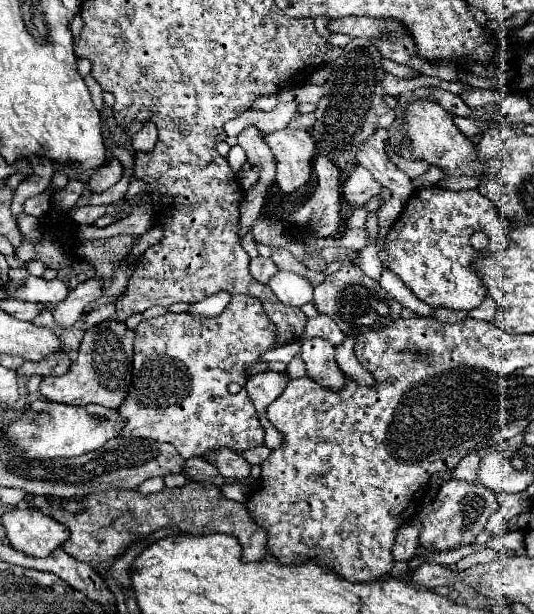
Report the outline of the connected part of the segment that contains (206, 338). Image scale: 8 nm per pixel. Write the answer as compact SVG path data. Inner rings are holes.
M233 294L231 302L217 318L197 318L197 314L165 314L159 318L141 320L135 328L135 358L133 380L125 402L117 408L125 426L119 436L123 438L153 438L157 442L173 444L183 458L201 457L211 450L229 448L237 454L263 444L265 430L259 424L251 398L245 390L249 378L247 368L259 364L261 356L275 348L277 332L265 314L261 302L253 296ZM229 384L241 384L239 394L229 394Z

